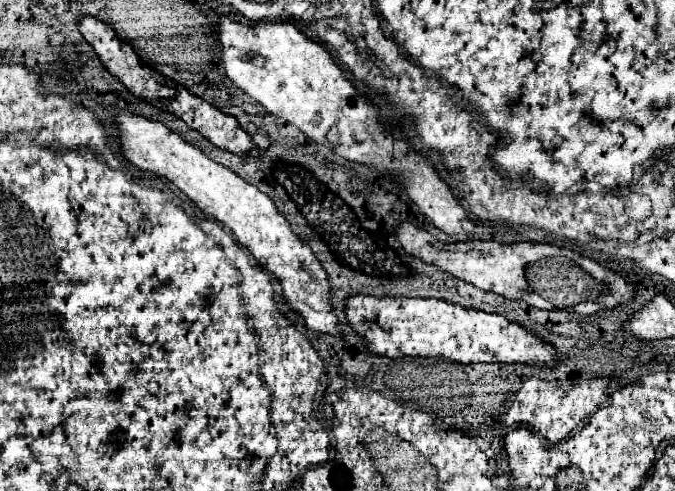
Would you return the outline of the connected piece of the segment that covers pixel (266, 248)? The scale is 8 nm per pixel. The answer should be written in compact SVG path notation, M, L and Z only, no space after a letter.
M129 112L117 114L117 128L121 132L123 154L141 170L149 170L171 180L181 192L185 192L207 216L223 222L235 234L237 242L245 246L263 270L275 274L283 286L283 296L291 308L295 308L309 330L325 332L341 338L343 330L331 306L331 284L325 268L311 252L311 248L291 230L291 224L277 210L273 200L247 184L241 176L229 168L209 160L197 146L181 140L175 132L167 130L161 122L153 122Z

